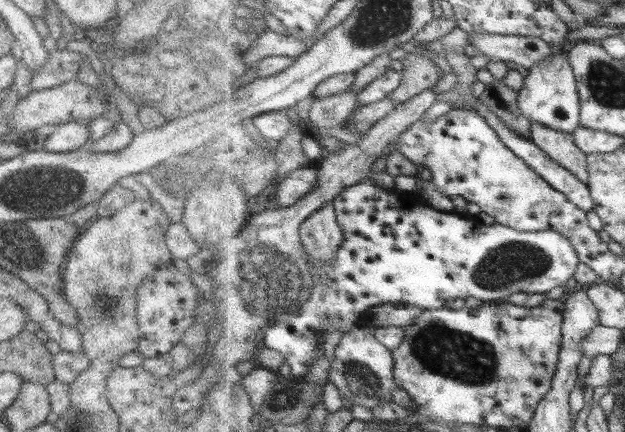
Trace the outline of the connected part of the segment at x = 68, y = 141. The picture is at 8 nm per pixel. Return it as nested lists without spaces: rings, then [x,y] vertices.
[[[70,120],[59,123],[44,142],[43,150],[62,153],[62,151],[72,151],[89,144],[89,124]]]

